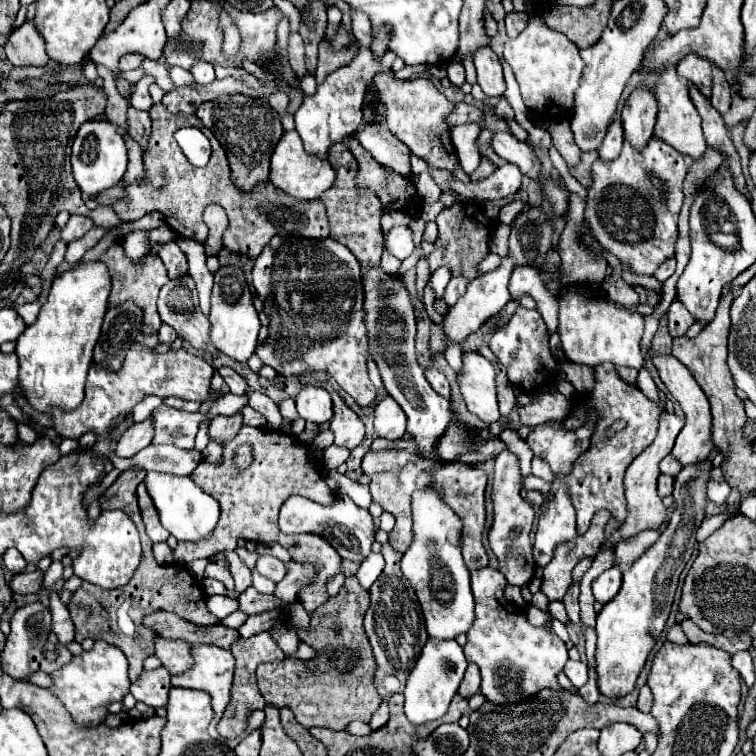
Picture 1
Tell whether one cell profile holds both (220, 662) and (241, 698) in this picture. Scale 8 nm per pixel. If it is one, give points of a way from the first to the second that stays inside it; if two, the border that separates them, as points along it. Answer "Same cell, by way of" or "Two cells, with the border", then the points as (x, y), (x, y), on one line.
Two cells, with the border (229, 649), (235, 659), (235, 673), (230, 702), (218, 723), (217, 730), (222, 737), (238, 737)

